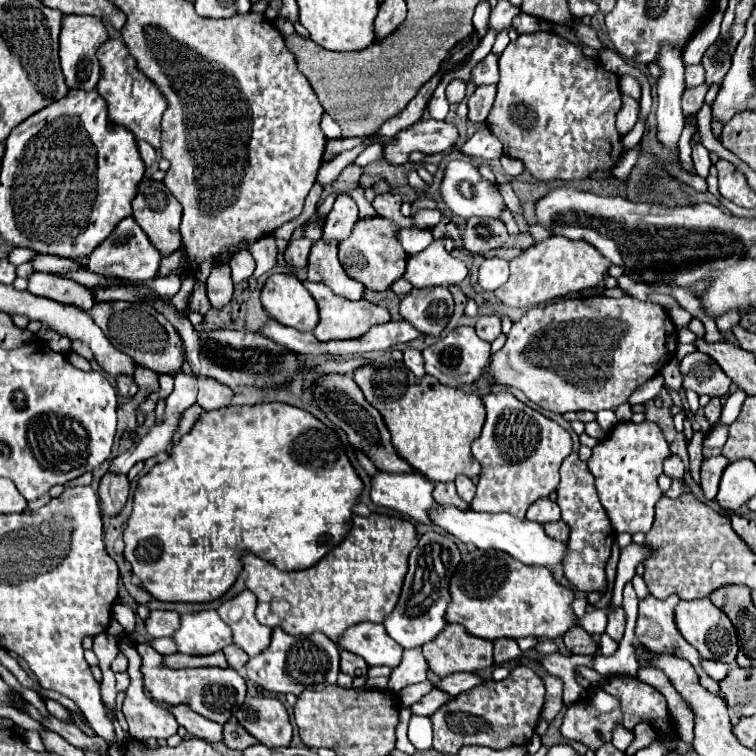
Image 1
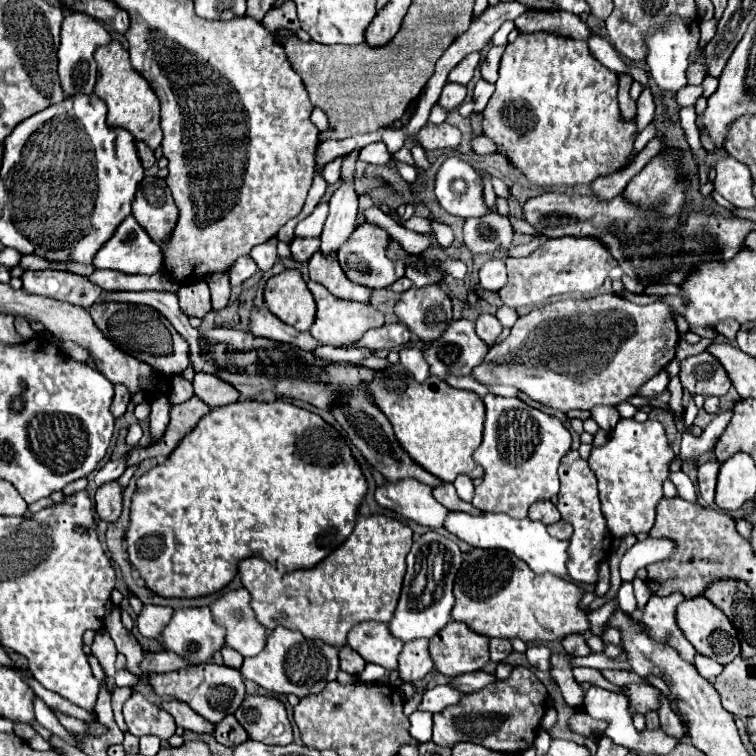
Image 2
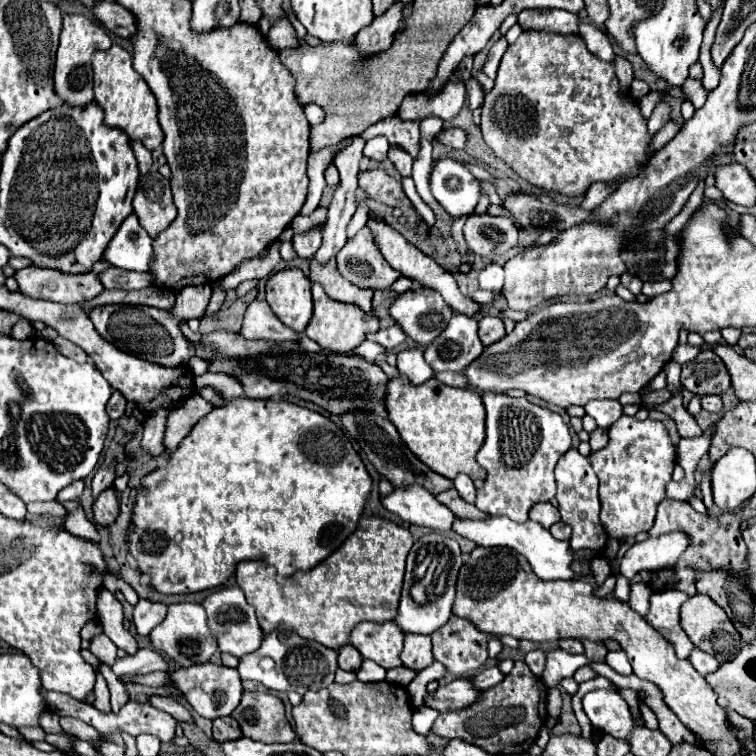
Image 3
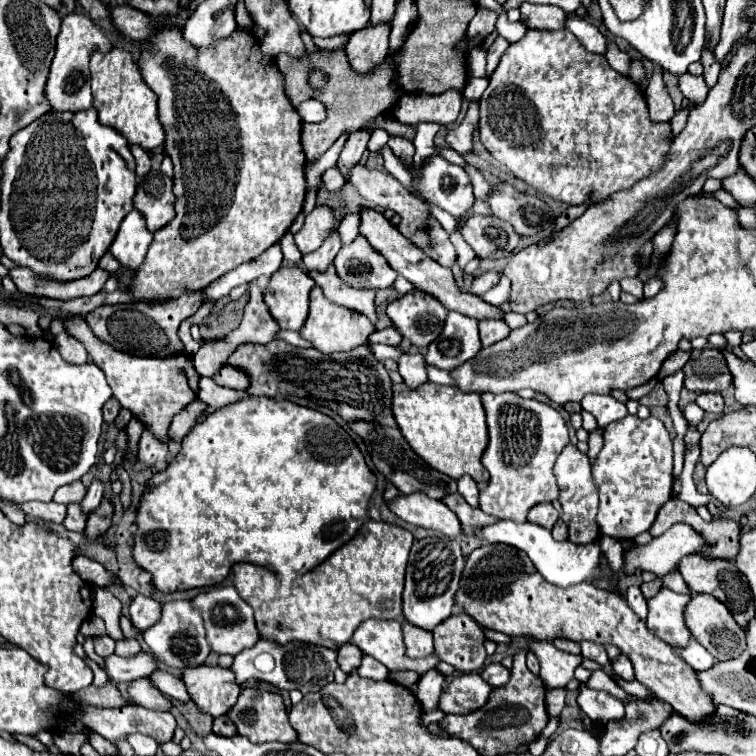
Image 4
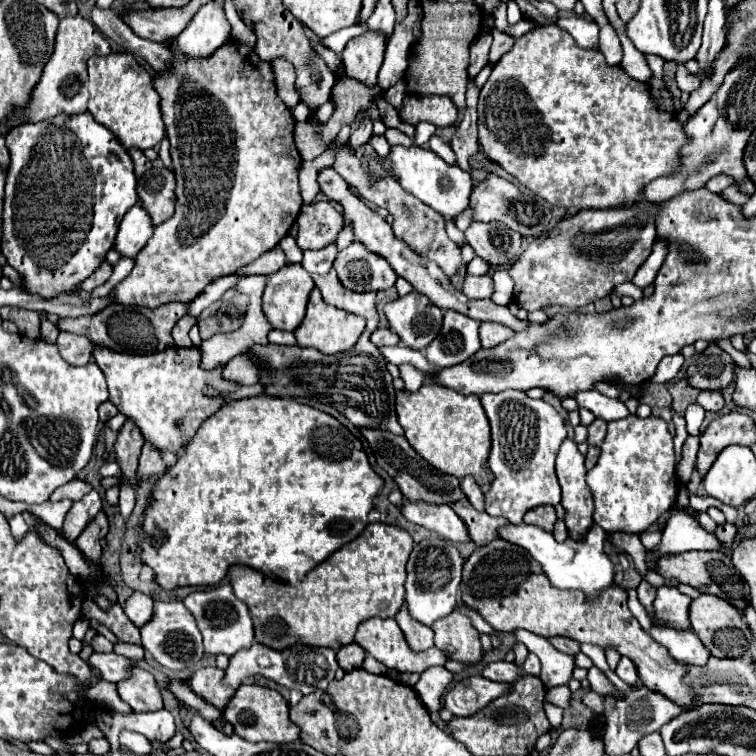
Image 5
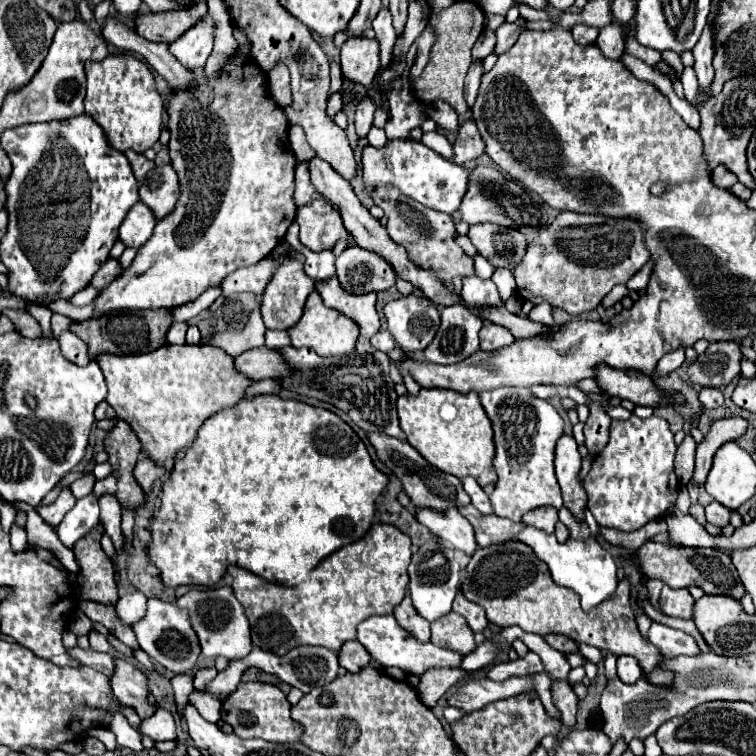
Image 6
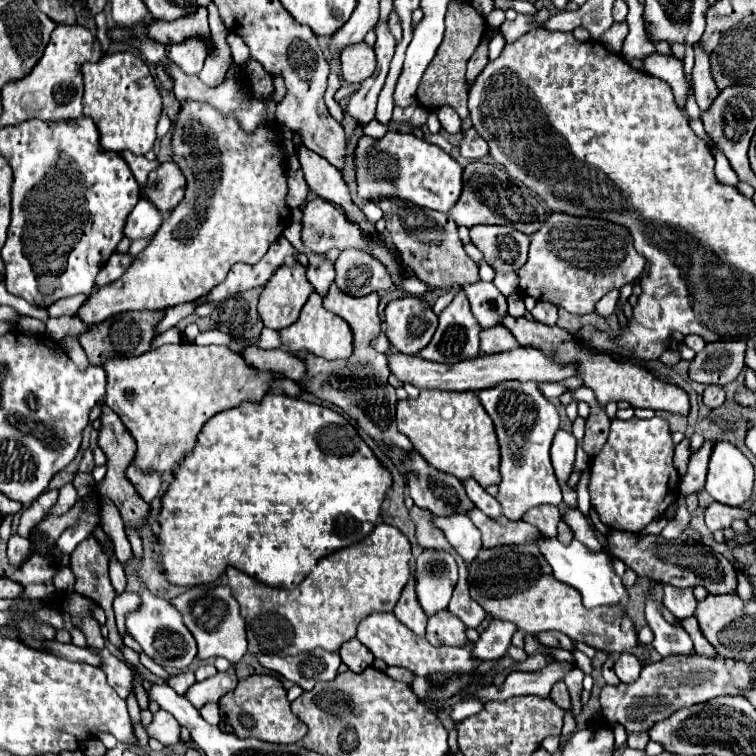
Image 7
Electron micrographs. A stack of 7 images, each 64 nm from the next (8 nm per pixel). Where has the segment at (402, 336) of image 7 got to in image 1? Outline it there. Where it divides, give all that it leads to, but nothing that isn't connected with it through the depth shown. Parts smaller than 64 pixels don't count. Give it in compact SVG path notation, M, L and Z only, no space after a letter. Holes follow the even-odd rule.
M446 286L412 288L400 302L400 314L426 336L438 336L454 312L454 300Z

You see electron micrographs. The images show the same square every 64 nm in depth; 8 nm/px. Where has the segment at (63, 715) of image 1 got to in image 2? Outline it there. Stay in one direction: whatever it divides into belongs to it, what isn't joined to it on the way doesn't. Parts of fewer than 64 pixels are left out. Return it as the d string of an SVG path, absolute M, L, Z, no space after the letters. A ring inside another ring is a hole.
M56 710L54 714L56 714L56 718L60 720L60 724L62 724L68 732L74 732L74 734L86 734L86 732L88 732L88 726L86 726L82 720L72 718L72 716L68 716L68 714L62 714L60 710Z

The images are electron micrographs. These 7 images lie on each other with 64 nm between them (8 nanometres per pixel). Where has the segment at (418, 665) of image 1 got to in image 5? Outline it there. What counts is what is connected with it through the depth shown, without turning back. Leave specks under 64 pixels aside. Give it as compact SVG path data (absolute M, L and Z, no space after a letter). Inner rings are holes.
M402 606L402 610L396 614L396 622L398 622L398 626L402 628L404 638L408 640L408 646L410 646L414 652L424 652L424 650L428 650L428 648L434 646L434 644L432 644L432 636L434 636L432 628L428 628L428 626L424 626L424 624L416 624L416 620L412 620L412 618L408 616L408 612L404 612L404 606Z

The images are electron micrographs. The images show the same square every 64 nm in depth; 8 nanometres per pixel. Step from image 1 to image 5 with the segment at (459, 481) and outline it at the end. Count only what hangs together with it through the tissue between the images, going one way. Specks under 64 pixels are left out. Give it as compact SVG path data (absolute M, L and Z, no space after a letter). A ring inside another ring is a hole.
M466 476L466 478L460 480L460 488L462 488L462 492L466 494L468 502L470 502L476 510L482 510L482 506L484 506L484 494L482 494L480 486L476 484L476 480L474 480L472 476Z

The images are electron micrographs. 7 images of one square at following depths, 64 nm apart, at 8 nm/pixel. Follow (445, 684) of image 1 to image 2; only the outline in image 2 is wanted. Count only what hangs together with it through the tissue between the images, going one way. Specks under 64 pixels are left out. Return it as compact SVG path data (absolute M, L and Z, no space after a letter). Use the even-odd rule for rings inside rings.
M478 670L478 672L466 672L450 680L450 686L455 688L456 690L468 694L472 692L476 692L476 690L480 690L480 688L484 688L484 686L488 686L490 682L494 682L496 678L494 678L494 674L486 674L486 672L482 672L482 670Z

